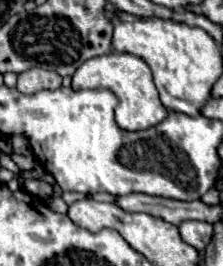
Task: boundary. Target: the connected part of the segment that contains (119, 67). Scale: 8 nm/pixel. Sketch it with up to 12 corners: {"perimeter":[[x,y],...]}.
{"perimeter":[[130,53],[88,59],[74,89],[114,91],[126,131],[154,127],[168,109],[150,67]]}

